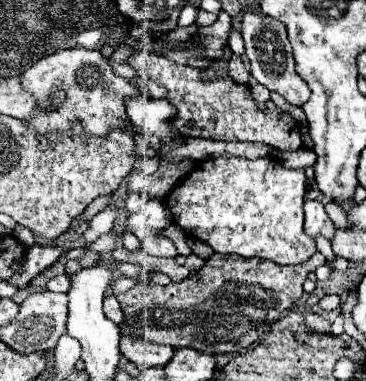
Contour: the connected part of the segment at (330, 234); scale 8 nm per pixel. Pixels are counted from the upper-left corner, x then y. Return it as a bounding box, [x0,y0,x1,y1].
[304,200,334,240]

